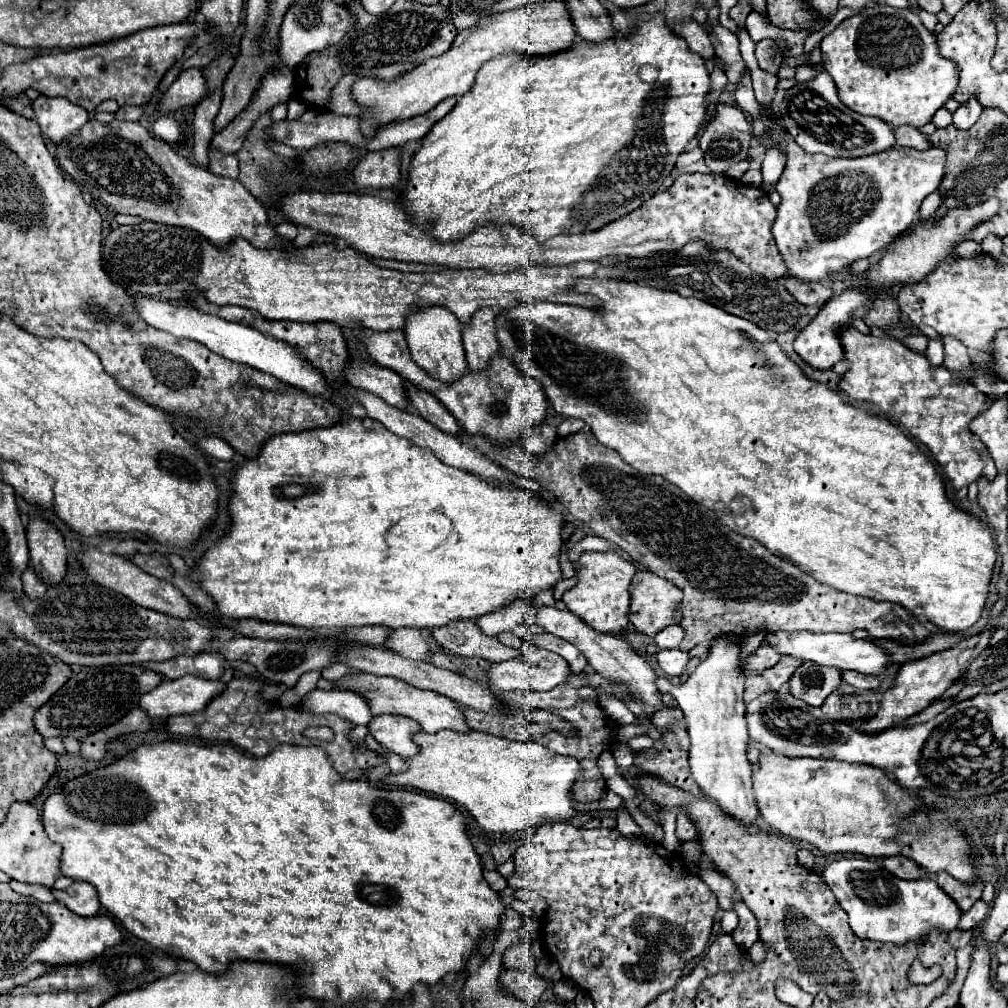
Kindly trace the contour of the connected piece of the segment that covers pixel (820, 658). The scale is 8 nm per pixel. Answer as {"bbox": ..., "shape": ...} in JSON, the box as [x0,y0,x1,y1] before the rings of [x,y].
{"bbox":[767,631,887,677],"shape":[[[779,631],[779,633],[769,633],[767,641],[775,651],[781,655],[791,655],[801,661],[813,661],[825,667],[837,667],[837,669],[853,669],[861,671],[865,675],[875,675],[883,677],[885,675],[885,665],[887,665],[887,655],[883,653],[881,647],[867,639],[855,639],[851,633],[813,633],[813,631]]]}

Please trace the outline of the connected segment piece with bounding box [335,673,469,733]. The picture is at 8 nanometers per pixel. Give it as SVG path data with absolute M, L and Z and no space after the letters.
M355 673L355 675L343 675L341 679L335 681L335 689L347 689L347 691L357 691L359 695L365 697L369 703L369 709L373 715L383 715L383 713L395 713L395 715L405 715L411 717L419 723L421 731L425 733L437 733L441 729L451 729L451 731L461 731L467 733L469 727L459 713L459 707L455 701L451 701L445 695L425 691L425 689L415 689L395 677L377 677L377 675L367 675L367 673Z

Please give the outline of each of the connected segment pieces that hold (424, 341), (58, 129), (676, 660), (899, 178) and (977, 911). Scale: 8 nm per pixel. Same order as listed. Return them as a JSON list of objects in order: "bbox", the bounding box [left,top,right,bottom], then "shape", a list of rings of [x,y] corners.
[{"bbox":[405,307,467,383],"shape":[[[427,307],[425,311],[411,313],[407,317],[405,339],[409,343],[413,361],[421,369],[425,369],[425,373],[429,377],[445,381],[445,383],[455,383],[467,371],[465,349],[463,349],[463,341],[461,341],[461,323],[459,323],[459,319],[455,319],[455,315],[451,311],[447,311],[443,307]]]},{"bbox":[33,95,87,143],"shape":[[[39,95],[33,101],[35,119],[51,143],[59,143],[77,133],[87,123],[87,111],[67,99]]]},{"bbox":[659,649,691,677],"shape":[[[661,649],[659,651],[659,665],[669,677],[681,677],[687,673],[687,663],[691,655],[683,653],[681,649]]]},{"bbox":[763,131,945,283],"shape":[[[769,131],[763,135],[765,145],[769,147],[769,139],[777,137],[781,141],[781,149],[787,153],[787,167],[777,183],[777,193],[781,195],[781,207],[777,221],[773,225],[773,237],[777,247],[789,267],[789,275],[799,281],[819,281],[827,283],[829,273],[841,271],[843,267],[851,265],[861,257],[871,257],[875,251],[883,249],[899,231],[907,231],[911,223],[917,221],[917,213],[921,201],[937,191],[943,169],[945,169],[945,151],[943,149],[903,149],[903,147],[889,147],[877,155],[863,155],[863,157],[827,157],[827,155],[809,155],[805,153],[787,131]]]},{"bbox":[959,899,989,931],"shape":[[[979,899],[967,913],[961,915],[959,929],[961,929],[961,931],[967,931],[967,929],[975,929],[975,927],[979,927],[979,925],[983,923],[983,919],[987,917],[987,913],[989,913],[987,903],[983,903],[983,901]]]}]

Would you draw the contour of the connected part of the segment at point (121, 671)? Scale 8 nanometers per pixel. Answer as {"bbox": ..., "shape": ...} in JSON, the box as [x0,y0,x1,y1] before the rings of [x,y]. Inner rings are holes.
{"bbox":[35,665,161,741],"shape":[[[139,665],[83,667],[75,671],[67,683],[35,713],[35,729],[43,737],[75,737],[83,741],[87,735],[119,721],[127,711],[139,705],[139,695],[149,693],[161,681],[151,669]]]}

